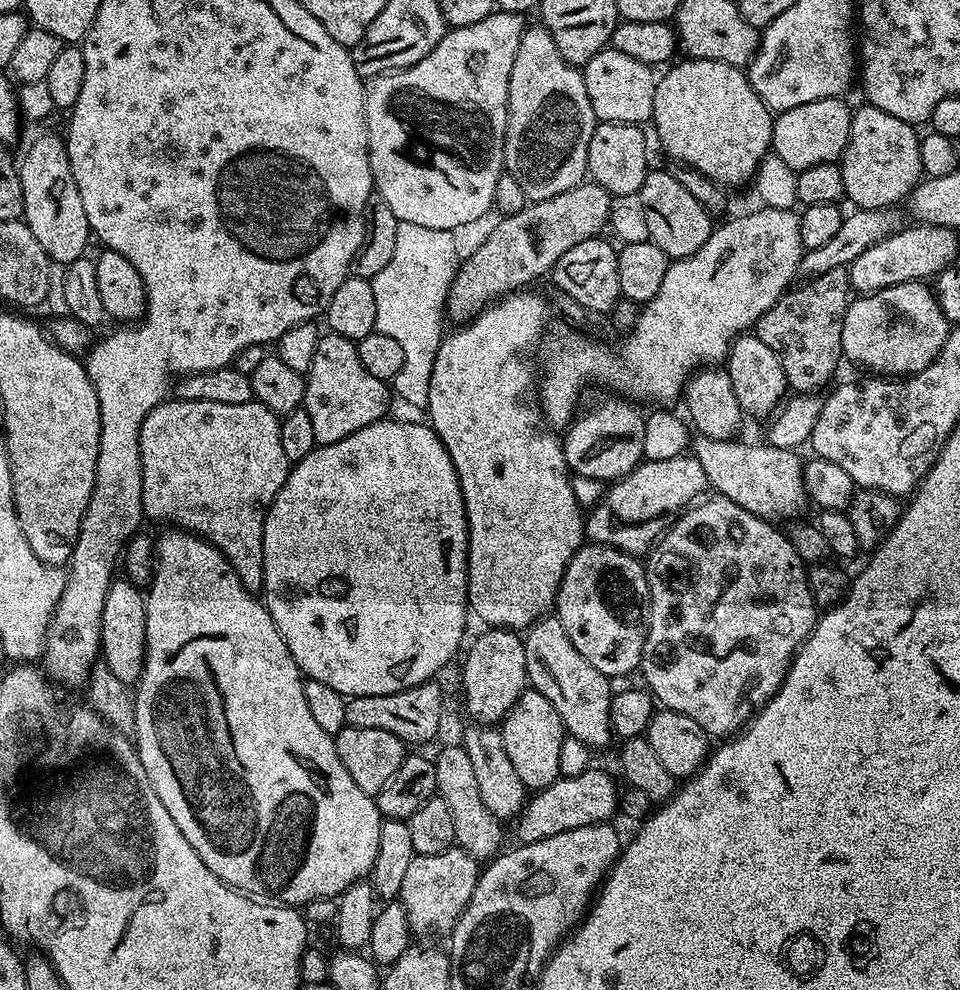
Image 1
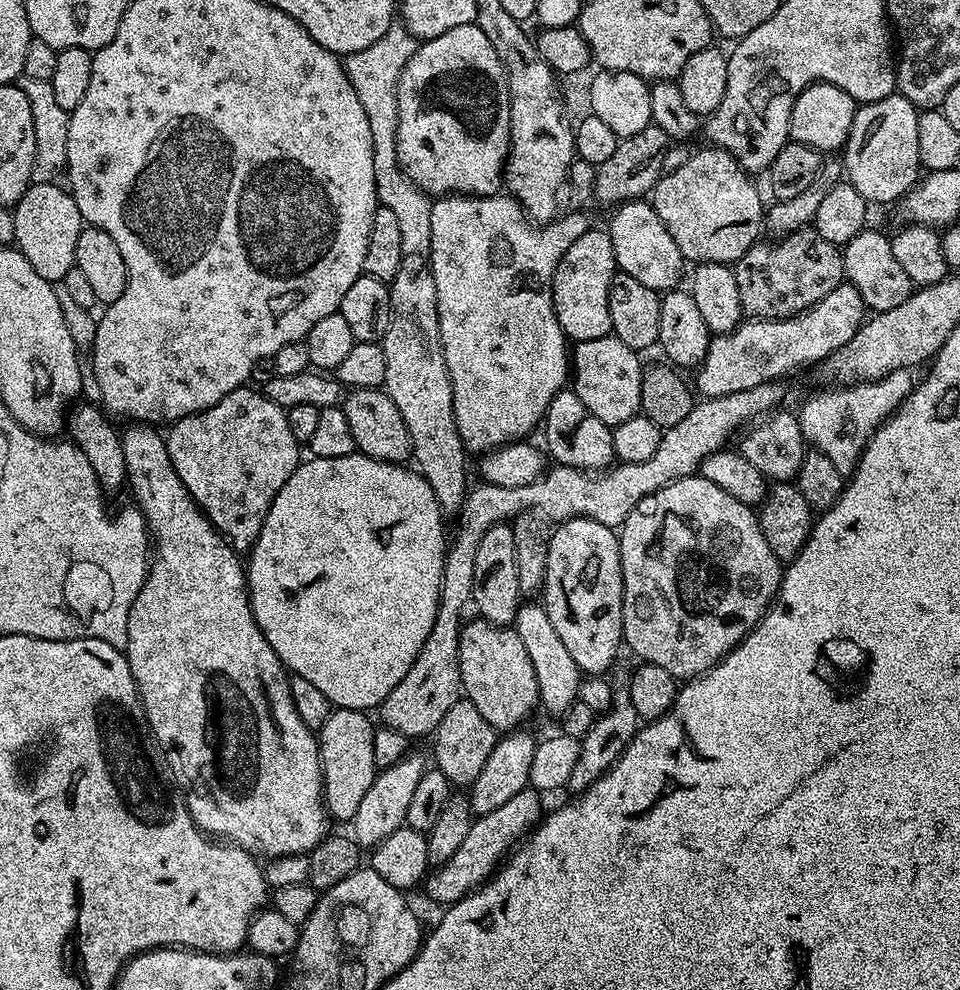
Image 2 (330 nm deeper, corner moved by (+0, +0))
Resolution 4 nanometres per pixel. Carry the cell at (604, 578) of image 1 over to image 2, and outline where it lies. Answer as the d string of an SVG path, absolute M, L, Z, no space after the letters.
M585 516L557 523L546 554L542 605L581 673L607 673L607 668L616 660L616 651L622 648L624 638L624 579L619 535L613 529L602 526L602 522L594 522Z

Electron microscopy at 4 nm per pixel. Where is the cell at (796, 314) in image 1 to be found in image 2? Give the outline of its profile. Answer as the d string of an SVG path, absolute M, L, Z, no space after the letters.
M805 226L793 232L783 233L773 244L757 242L752 245L742 258L736 261L734 271L738 278L738 298L742 298L742 306L749 317L757 320L785 320L791 316L797 316L812 308L830 290L845 283L844 254L837 245L826 242L822 234L814 226Z

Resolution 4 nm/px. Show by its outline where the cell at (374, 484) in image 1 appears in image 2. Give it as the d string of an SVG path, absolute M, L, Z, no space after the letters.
M359 450L338 458L312 456L305 459L294 470L294 474L286 478L274 502L270 502L266 522L262 522L262 530L246 560L250 606L266 642L270 642L274 654L278 654L291 675L306 678L306 682L318 686L318 690L322 690L322 694L326 694L326 698L336 708L379 709L390 690L394 690L394 686L406 678L406 670L414 666L426 642L426 634L430 634L434 626L436 611L440 609L440 587L446 551L446 516L440 510L438 498L434 498L434 490L430 490L430 482L426 482L419 471L404 467L408 466L403 463L391 464L389 460L375 460Z

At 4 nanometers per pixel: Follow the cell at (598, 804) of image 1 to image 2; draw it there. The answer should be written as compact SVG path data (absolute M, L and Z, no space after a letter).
M525 790L514 794L514 798L498 806L498 810L490 810L490 814L475 817L470 826L470 834L466 834L462 846L458 846L454 858L439 865L438 870L433 871L423 881L422 888L428 891L429 898L437 900L438 903L444 904L443 906L451 906L469 892L479 888L499 869L502 861L517 847L518 842L523 841L540 823L540 800L541 793Z

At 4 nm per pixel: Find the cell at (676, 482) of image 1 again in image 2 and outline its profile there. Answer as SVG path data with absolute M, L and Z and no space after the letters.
M562 390L553 398L542 421L543 432L544 440L548 443L547 455L551 459L553 456L556 464L597 473L613 463L616 451L612 441L612 428L590 415L586 406L582 406L575 390Z

